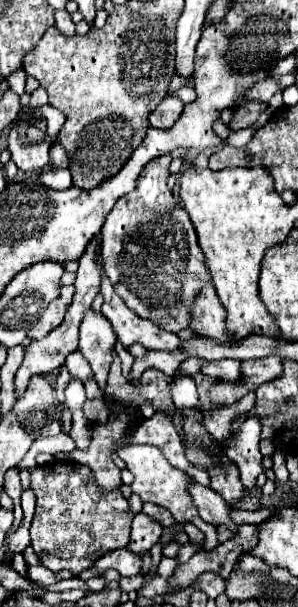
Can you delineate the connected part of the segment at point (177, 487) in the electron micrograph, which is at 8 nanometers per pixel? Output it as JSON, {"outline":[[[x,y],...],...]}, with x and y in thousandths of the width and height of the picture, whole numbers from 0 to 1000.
{"outline":[[[483,731],[483,735],[416,735],[416,738],[396,745],[396,751],[423,761],[423,771],[456,784],[450,794],[443,794],[443,811],[456,811],[456,814],[477,820],[477,827],[517,827],[517,830],[537,830],[537,834],[564,837],[604,863],[617,863],[617,860],[658,863],[658,867],[685,876],[685,883],[691,883],[685,906],[718,906],[718,903],[725,903],[725,896],[732,896],[732,893],[725,893],[725,870],[718,870],[711,863],[685,860],[685,857],[664,850],[658,834],[651,834],[651,827],[644,827],[644,817],[631,814],[631,797],[638,797],[638,801],[651,797],[651,787],[644,787],[631,778],[584,771],[584,768],[550,755],[550,748],[544,748],[537,738],[497,735],[497,731]]]}

